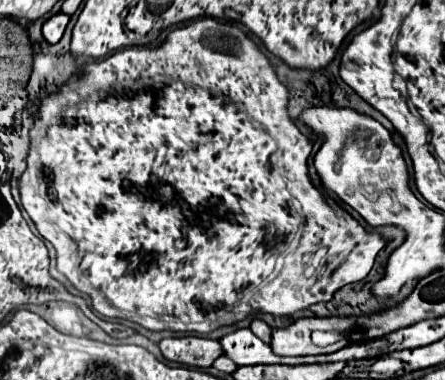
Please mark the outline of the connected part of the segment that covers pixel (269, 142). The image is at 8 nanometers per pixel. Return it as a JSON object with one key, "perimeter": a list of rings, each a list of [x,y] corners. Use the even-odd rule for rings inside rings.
{"perimeter":[[[211,17],[195,19],[189,25],[171,31],[167,39],[157,47],[129,47],[113,53],[107,59],[85,63],[81,69],[77,69],[75,75],[71,75],[71,79],[59,91],[55,91],[53,95],[49,95],[37,105],[37,111],[31,113],[35,123],[29,133],[31,145],[27,155],[27,169],[19,177],[21,205],[33,219],[41,237],[51,241],[51,245],[55,247],[57,271],[61,271],[77,291],[89,295],[91,309],[103,317],[129,319],[149,331],[207,335],[217,327],[235,325],[259,311],[271,313],[275,317],[293,315],[295,311],[307,309],[313,303],[329,301],[337,289],[349,283],[363,281],[369,275],[377,253],[387,245],[387,241],[377,231],[369,233],[337,203],[335,197],[313,185],[307,171],[307,159],[313,151],[313,141],[305,133],[301,133],[299,127],[289,119],[287,107],[289,107],[287,87],[277,79],[269,59],[255,45],[255,41],[251,41],[243,33],[241,27]],[[298,245],[295,253],[285,257],[285,267],[278,275],[279,265],[284,260],[282,255],[289,254],[290,247]],[[323,245],[325,245],[325,255],[321,257],[321,261],[317,261],[315,253]]]}

